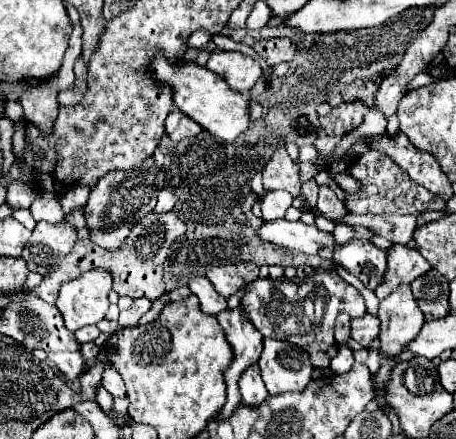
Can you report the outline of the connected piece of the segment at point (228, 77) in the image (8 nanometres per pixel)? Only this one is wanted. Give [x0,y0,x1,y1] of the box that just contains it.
[206,51,262,95]

